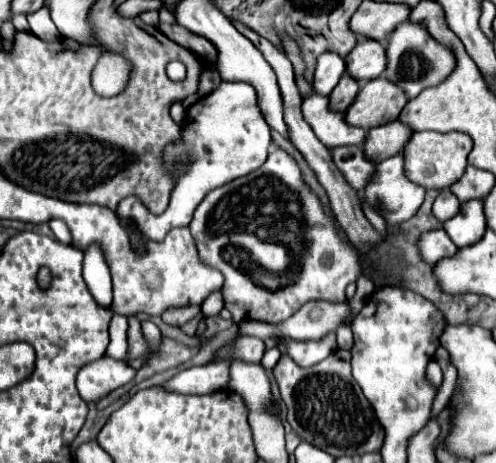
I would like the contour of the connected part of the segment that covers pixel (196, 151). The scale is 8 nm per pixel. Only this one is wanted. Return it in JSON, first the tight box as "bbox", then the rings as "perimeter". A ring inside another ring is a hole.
{"bbox":[118,82,270,242],"perimeter":[[[220,82],[216,90],[202,96],[192,108],[188,108],[186,118],[188,122],[182,128],[182,140],[166,148],[166,162],[182,162],[186,156],[190,156],[188,172],[178,178],[168,208],[156,216],[134,196],[124,198],[118,206],[120,216],[134,222],[140,234],[156,242],[162,240],[172,228],[188,226],[196,206],[208,192],[258,170],[268,156],[270,126],[260,114],[256,90],[246,82]]]}

